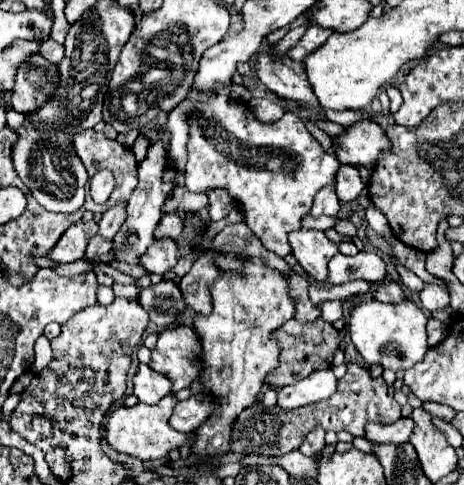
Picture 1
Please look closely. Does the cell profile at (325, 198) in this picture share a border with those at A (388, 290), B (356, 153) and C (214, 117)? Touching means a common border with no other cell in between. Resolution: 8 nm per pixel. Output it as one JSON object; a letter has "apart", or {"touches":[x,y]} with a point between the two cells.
{"A":"apart","B":"apart","C":{"touches":[316,193]}}

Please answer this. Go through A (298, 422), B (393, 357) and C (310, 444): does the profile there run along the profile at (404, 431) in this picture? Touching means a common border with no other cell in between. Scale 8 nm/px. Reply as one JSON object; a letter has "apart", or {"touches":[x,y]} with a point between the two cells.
{"A":{"touches":[378,422]},"B":"apart","C":"apart"}

